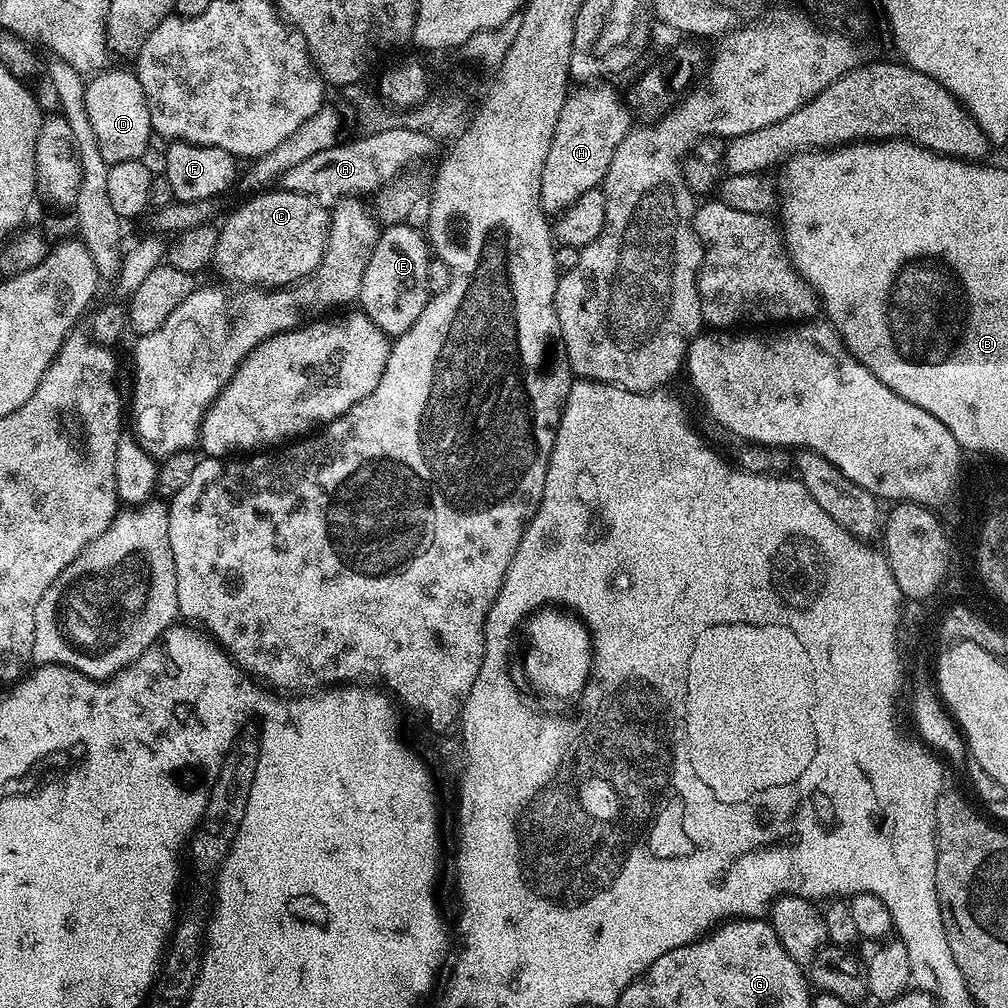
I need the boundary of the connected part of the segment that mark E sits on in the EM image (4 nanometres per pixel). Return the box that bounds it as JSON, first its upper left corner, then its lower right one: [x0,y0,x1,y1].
[359,223,430,338]

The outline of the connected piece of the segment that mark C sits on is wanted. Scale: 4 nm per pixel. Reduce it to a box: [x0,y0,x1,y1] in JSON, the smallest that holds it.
[214,190,330,286]

